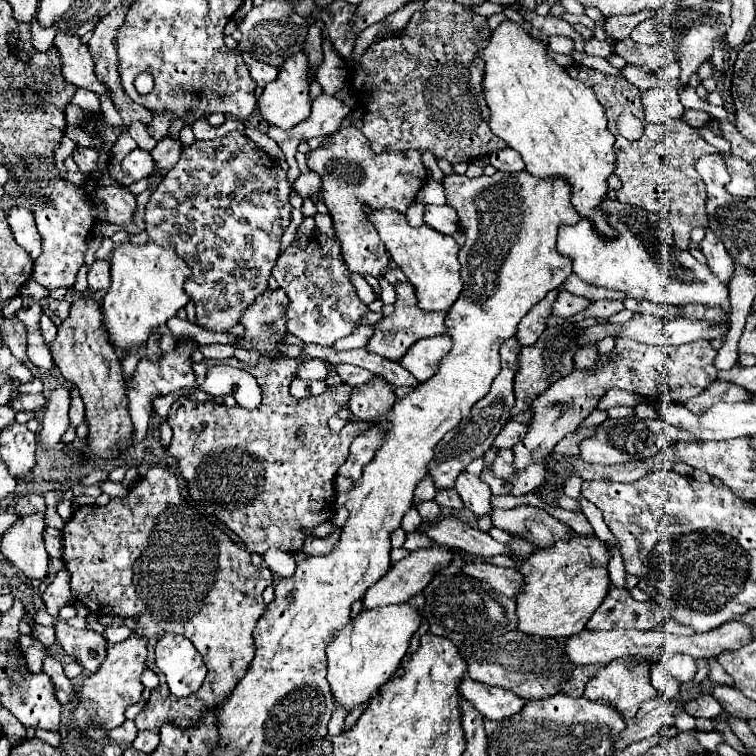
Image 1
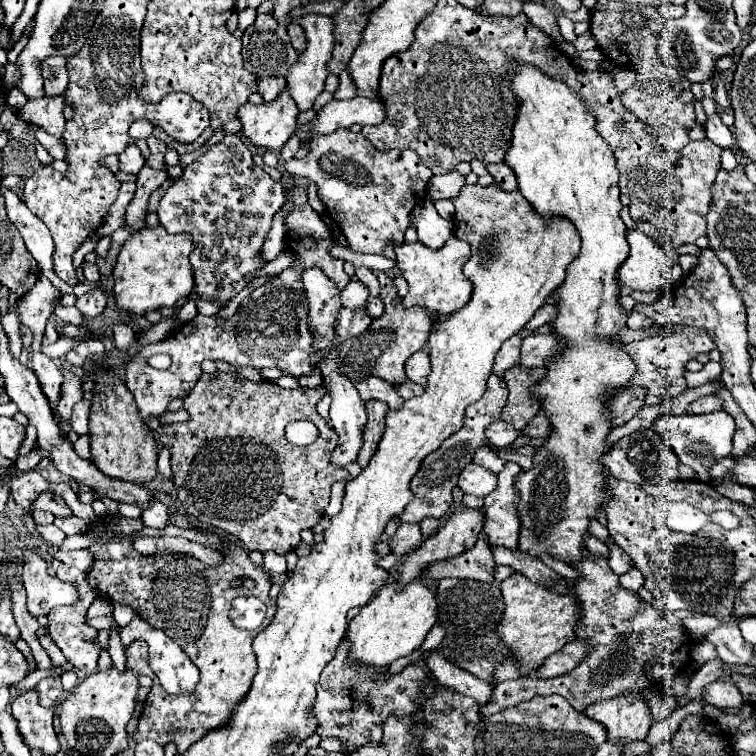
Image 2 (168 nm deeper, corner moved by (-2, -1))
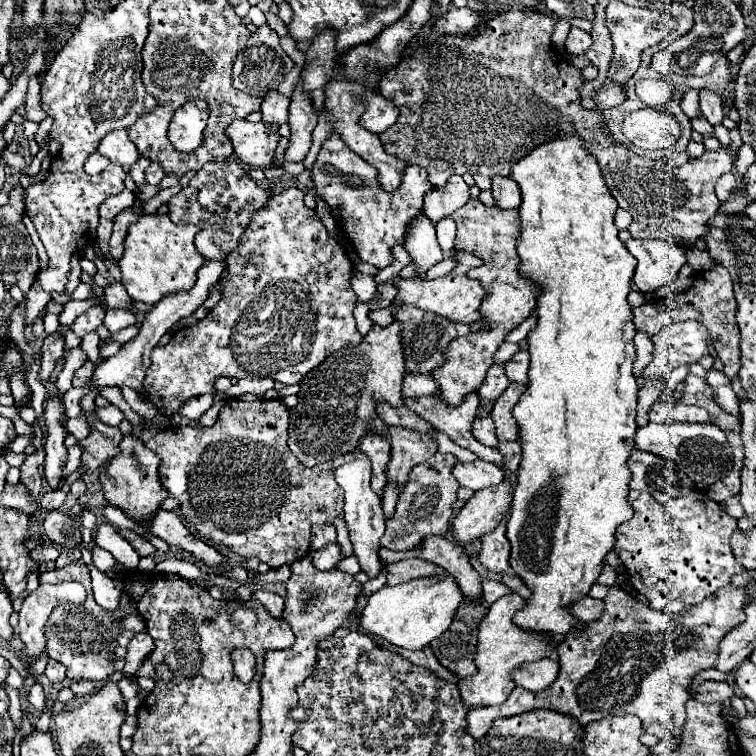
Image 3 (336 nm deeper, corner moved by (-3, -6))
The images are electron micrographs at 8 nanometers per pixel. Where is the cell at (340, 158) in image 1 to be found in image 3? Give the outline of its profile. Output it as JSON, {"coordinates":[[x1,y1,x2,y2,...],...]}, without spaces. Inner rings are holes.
{"coordinates":[[330,135,322,143,312,167,312,179,318,195,330,205,344,237,366,263,378,268,390,264,390,247,404,243,404,235,412,217,422,211,422,197,432,189,428,173,418,165,408,165,400,189,396,189,396,193,386,193,376,181,376,169,350,151,338,135]]}

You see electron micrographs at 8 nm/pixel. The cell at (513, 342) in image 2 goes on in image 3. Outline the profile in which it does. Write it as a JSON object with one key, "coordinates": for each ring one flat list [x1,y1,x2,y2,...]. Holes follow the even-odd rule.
{"coordinates":[[492,365,488,369,484,385,480,385,480,389,478,389,478,397,488,397,490,401,496,401,508,385,510,385,510,381,504,375,504,367,502,365]]}

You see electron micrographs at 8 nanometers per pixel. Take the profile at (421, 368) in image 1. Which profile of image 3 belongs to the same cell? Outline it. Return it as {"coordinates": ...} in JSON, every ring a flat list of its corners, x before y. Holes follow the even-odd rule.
{"coordinates":[[406,375,402,385,402,397,426,397,434,395,436,381,430,375]]}

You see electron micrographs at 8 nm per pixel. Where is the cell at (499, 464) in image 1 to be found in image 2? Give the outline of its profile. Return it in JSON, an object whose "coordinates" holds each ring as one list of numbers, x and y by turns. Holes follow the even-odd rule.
{"coordinates":[[479,448,479,452,475,452,473,462,487,468,487,470,491,470,491,472,499,472,505,466,505,460,499,458,491,448]]}

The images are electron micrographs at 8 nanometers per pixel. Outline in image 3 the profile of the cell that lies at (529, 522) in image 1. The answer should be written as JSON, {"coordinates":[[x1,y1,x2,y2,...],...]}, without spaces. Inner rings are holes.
{"coordinates":[[726,585,718,589,712,597,704,599,700,605,686,609,684,613,670,615,656,611,644,603,638,603,632,595,628,595,620,587,610,587,608,597,604,599,604,613,594,623,584,623,580,633,570,631,566,639,556,647,560,655,560,675,552,687,530,693,526,689,514,689,510,697,494,707,478,707,468,711,468,733,474,739,480,739,488,733,490,725,498,717,514,717,532,709,550,709,562,715,576,717,576,721,586,727,592,721,600,721,606,715,636,715,642,721,646,733,656,735,658,739,672,739,680,737,682,727,686,723,685,704,690,699,688,685,690,681,704,669,714,669,719,653,719,644,722,637,732,631,734,627,744,623,744,601,746,601,744,587,736,589]]}

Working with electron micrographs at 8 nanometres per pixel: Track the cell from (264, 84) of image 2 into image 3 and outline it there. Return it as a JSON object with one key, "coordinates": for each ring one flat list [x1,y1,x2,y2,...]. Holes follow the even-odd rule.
{"coordinates":[[278,91,270,93,262,101,262,121,284,125,288,121,288,105,290,105,290,99,280,95]]}

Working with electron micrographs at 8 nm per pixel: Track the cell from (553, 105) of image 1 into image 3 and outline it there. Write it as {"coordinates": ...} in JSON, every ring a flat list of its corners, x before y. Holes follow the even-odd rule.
{"coordinates":[[570,135,562,137,560,141,548,141,546,145,536,147,528,157,520,159,512,167,512,179,518,183,522,191,522,205,520,205,520,237,518,237,518,273,524,275,526,279,532,279,534,283,540,285,540,295,536,299,536,315,538,323,532,333,528,333,528,353,530,353,530,369,528,369,528,385,526,391,522,393,520,401,514,405,512,415,518,423,518,441,522,443,522,461,516,471,518,483,510,507,510,519,506,523,506,537,510,541,510,565,514,573,524,579,532,595,526,599,526,605,516,611,514,615,514,625,536,631,542,635,548,635,554,641,562,641,572,629,580,629,580,621,568,613,568,605,572,601,578,601,580,597,586,597,590,587,596,583,598,575,602,573,604,557,606,553,614,547,616,541,616,529,632,519,634,509,630,509,626,495,628,495,628,483,630,483,630,469,626,465,628,457,634,451,634,433,636,433,636,399,638,399,638,383,632,375,632,363,636,359,634,353,634,341,632,337,636,335,636,327,632,323,632,307,628,305,628,293,632,289,632,275,636,267,636,259,628,253,624,243,618,239,618,227,614,225,614,213,618,209,616,199,610,195,608,187,604,185,602,173,598,169,596,157,592,157,584,147,580,137]]}

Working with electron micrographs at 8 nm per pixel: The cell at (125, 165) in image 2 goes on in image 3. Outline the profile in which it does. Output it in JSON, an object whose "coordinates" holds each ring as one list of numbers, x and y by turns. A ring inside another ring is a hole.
{"coordinates":[[126,129,108,133,108,135,100,141,98,153,100,153,100,155,106,155,112,163,122,165,122,167,130,167,130,165,140,157,136,145,128,139]]}

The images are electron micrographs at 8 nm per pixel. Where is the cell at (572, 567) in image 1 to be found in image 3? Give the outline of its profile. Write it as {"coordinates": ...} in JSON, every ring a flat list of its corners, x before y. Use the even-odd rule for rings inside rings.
{"coordinates":[[516,593,504,595,488,609,488,613,484,615,484,621,478,627,478,647,476,647,476,657,474,657,474,665,478,671,476,671,476,675,458,681,460,697,462,697,464,705,468,705,470,709,504,703,508,699,510,691,514,689,510,671,520,667,522,663,540,661,544,657,550,657,556,649,556,643,550,641,548,637,542,637,540,633,524,631,512,623,512,617,520,607,524,607,524,601]]}

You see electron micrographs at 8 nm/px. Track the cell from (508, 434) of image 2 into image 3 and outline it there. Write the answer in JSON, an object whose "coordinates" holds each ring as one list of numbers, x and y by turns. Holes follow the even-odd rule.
{"coordinates":[[476,417,472,421,472,435,482,443,482,445,498,445,498,439,496,439,496,433,494,433,494,423,490,417]]}

